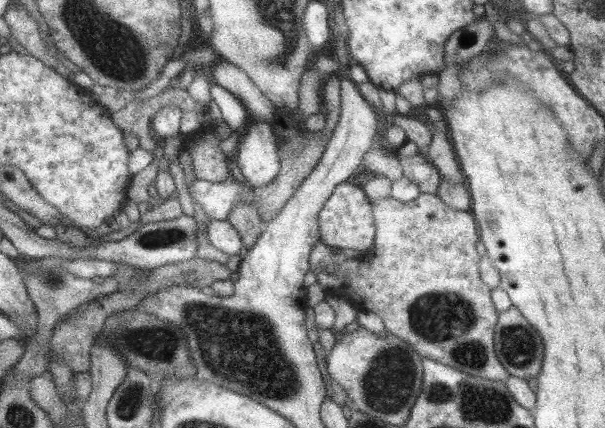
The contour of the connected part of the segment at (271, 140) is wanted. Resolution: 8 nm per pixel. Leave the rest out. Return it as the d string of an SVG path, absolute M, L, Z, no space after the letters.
M255 121L247 135L240 137L232 155L241 169L246 184L255 187L269 185L280 171L278 137L271 124Z

